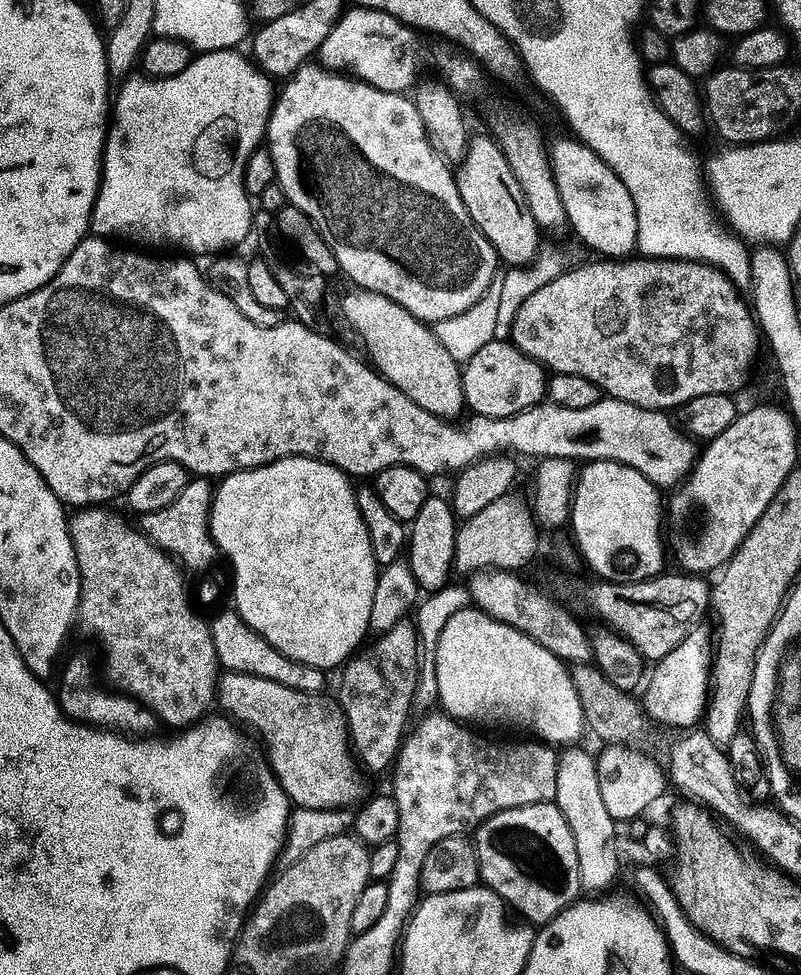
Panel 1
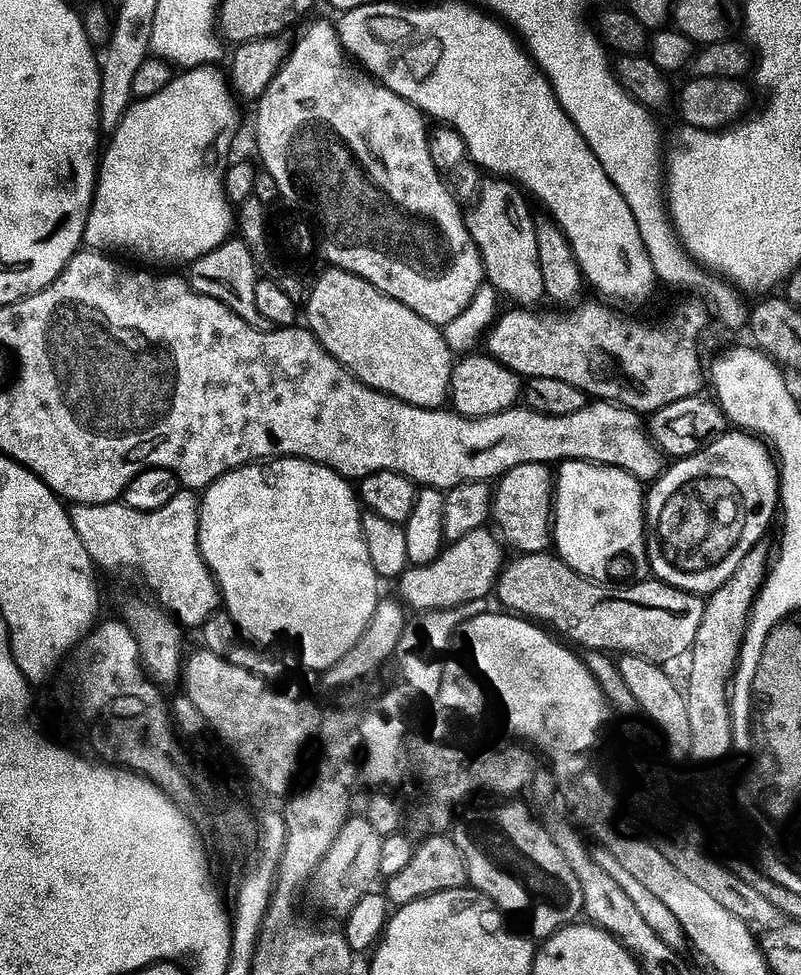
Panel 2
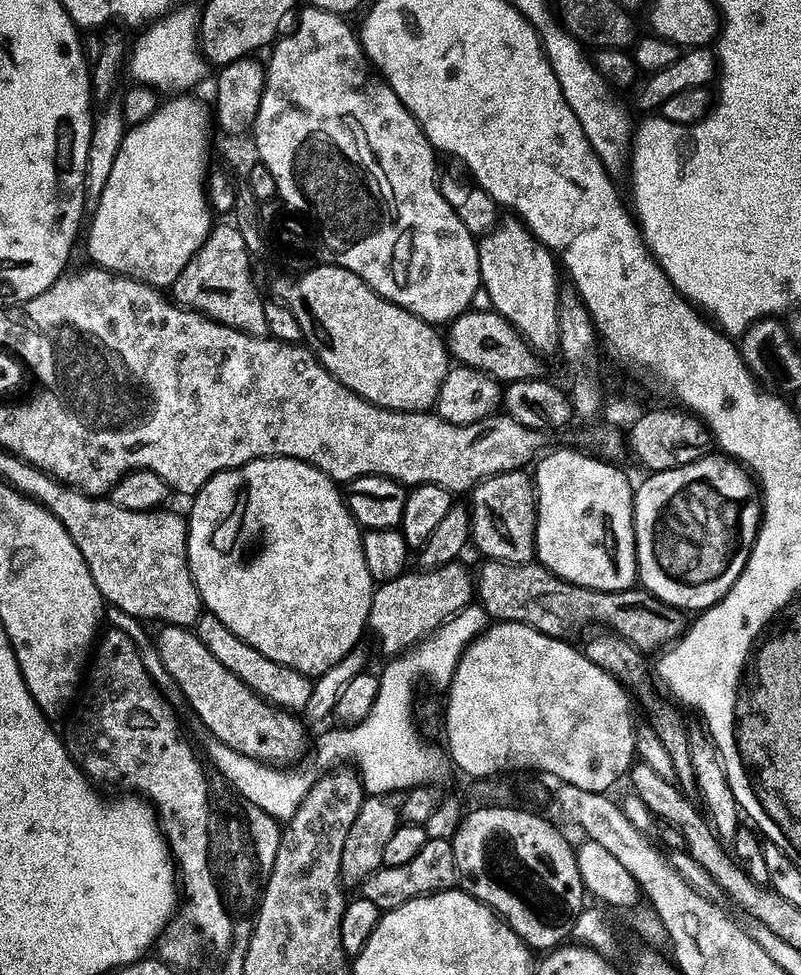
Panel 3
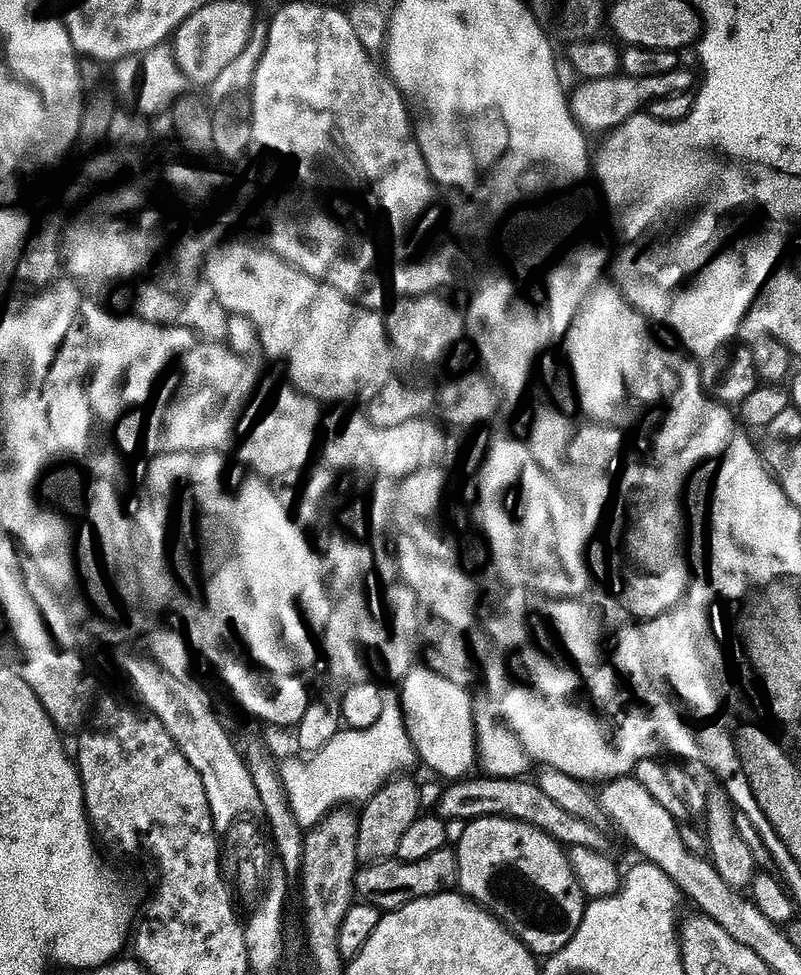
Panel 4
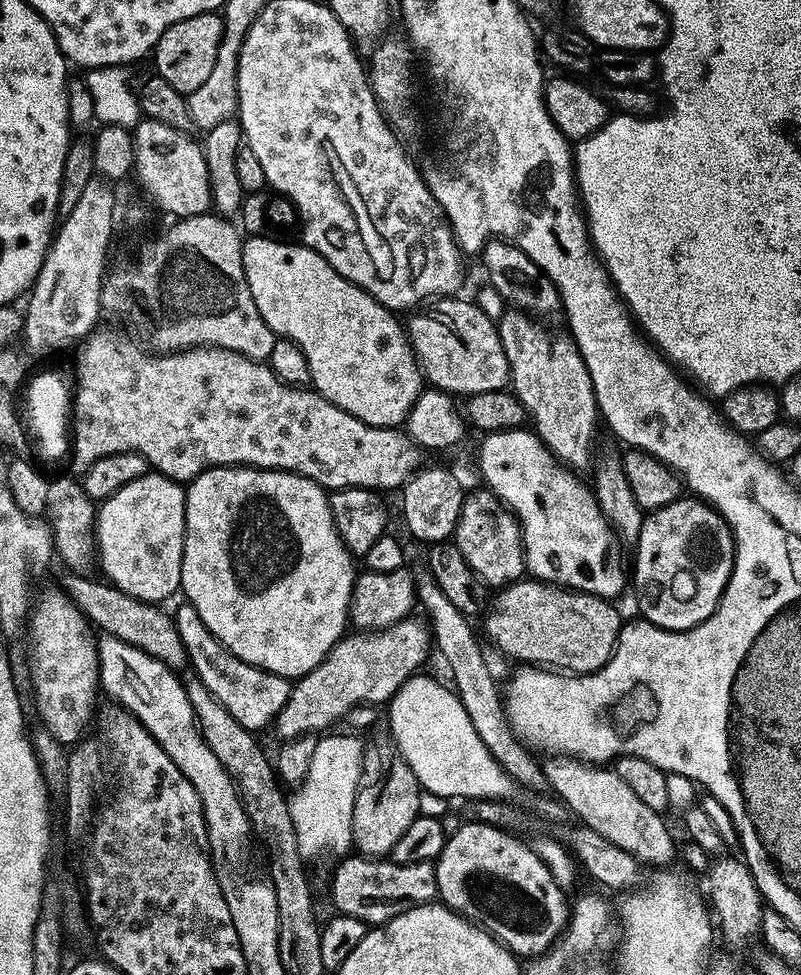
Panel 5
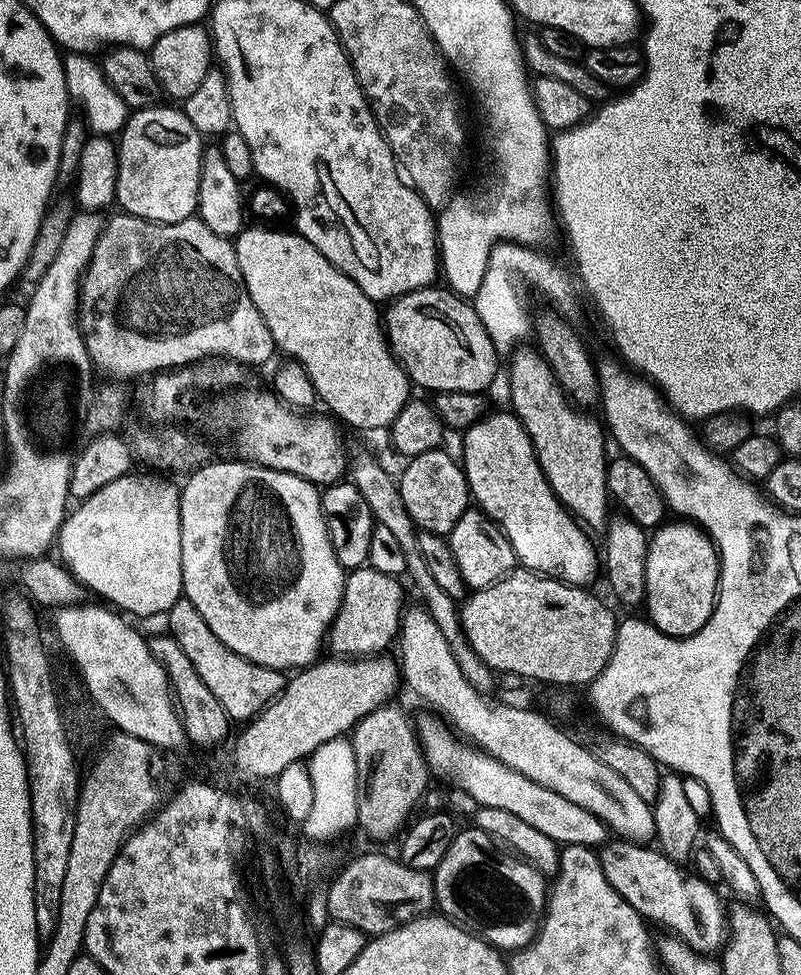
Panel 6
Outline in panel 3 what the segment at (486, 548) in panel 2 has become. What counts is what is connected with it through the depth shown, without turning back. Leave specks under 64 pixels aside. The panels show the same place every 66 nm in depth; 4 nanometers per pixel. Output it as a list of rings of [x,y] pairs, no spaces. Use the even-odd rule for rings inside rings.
[[[455,562],[436,569],[414,570],[375,589],[369,629],[381,640],[387,657],[399,656],[415,648],[473,603],[476,584],[473,575],[471,578],[462,565]]]

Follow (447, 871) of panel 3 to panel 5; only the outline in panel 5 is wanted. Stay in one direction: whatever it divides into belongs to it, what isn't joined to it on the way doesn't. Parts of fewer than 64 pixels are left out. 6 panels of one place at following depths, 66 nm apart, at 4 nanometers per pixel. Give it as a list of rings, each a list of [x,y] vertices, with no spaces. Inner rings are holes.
[[[359,854],[345,859],[336,877],[332,880],[332,904],[341,916],[358,918],[369,926],[383,926],[389,919],[400,915],[402,910],[413,906],[433,903],[439,897],[438,874],[436,864],[397,864],[388,858],[369,858]]]

